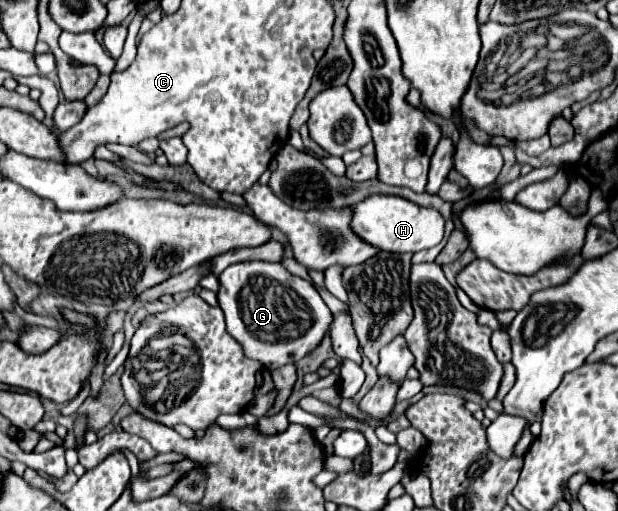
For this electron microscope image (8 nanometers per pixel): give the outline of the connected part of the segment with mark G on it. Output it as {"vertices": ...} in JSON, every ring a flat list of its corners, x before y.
{"vertices":[[238,262,228,266,220,276,220,290,218,290,218,304,226,316,228,332,242,344,244,354,250,360,260,362,268,370,276,370,284,364,302,360,304,356,312,354,314,348,322,342,328,326,332,322,332,312,316,292,316,288,294,274,290,274,282,264,272,262]]}

